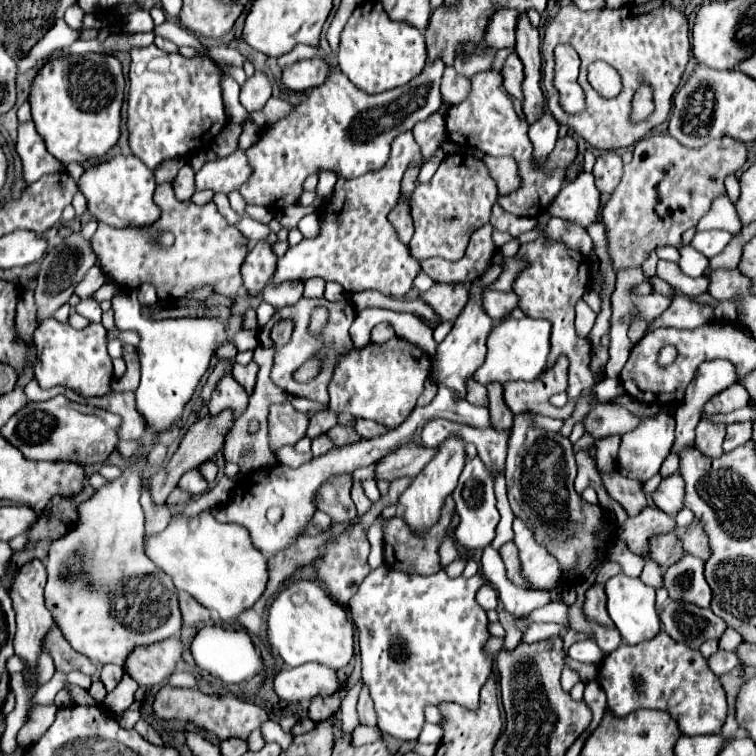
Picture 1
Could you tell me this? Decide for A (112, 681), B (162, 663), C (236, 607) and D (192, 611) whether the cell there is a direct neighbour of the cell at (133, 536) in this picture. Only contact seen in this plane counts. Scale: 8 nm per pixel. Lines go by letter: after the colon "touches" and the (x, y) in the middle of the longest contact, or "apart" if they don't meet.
A: touches (111, 663)
B: touches (147, 644)
C: touches (156, 564)
D: touches (179, 608)

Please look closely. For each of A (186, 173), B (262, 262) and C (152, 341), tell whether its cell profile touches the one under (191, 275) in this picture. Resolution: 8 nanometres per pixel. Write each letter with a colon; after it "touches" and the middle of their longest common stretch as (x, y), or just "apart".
A: touches (176, 197)
B: touches (240, 271)
C: touches (129, 288)

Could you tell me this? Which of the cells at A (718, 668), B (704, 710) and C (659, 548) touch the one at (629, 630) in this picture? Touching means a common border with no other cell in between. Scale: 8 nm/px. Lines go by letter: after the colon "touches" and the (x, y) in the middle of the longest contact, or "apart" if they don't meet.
A: apart
B: touches (643, 640)
C: apart

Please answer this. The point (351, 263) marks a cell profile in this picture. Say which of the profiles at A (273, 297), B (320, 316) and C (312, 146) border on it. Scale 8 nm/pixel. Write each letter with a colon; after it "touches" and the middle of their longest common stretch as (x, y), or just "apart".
A: touches (286, 281)
B: apart
C: touches (384, 163)

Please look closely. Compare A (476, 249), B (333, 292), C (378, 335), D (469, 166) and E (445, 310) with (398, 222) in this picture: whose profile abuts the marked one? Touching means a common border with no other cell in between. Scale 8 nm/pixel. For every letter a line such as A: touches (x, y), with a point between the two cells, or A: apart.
A: apart
B: apart
C: apart
D: touches (412, 222)
E: apart

